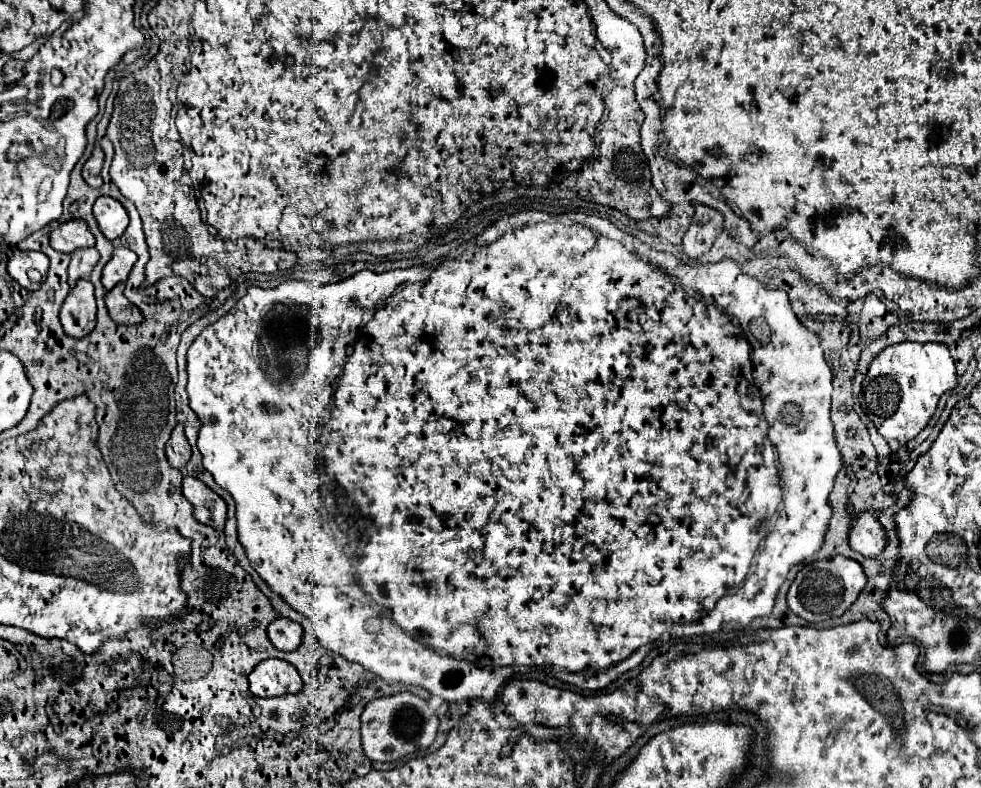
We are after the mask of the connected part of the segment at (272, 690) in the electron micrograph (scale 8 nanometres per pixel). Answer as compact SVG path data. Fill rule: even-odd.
M263 660L249 674L251 692L259 698L297 694L303 688L303 678L297 668L285 660Z

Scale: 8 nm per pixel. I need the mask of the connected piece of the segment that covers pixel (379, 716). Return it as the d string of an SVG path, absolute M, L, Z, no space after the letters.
M397 692L391 696L371 700L363 714L361 714L361 736L363 736L363 750L367 758L375 762L395 762L407 754L427 748L439 728L437 714L429 708L429 704L411 694L411 692Z

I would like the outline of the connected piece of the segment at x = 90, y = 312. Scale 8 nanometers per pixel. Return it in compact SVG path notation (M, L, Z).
M79 280L75 288L69 290L63 306L61 306L61 324L65 334L73 338L85 338L95 328L95 296L89 280Z

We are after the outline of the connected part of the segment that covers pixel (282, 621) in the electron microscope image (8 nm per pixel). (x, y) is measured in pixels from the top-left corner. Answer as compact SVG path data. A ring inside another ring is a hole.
M277 618L275 622L271 622L271 626L267 628L269 632L269 640L273 642L273 646L277 650L297 650L301 640L303 640L303 628L287 618Z

